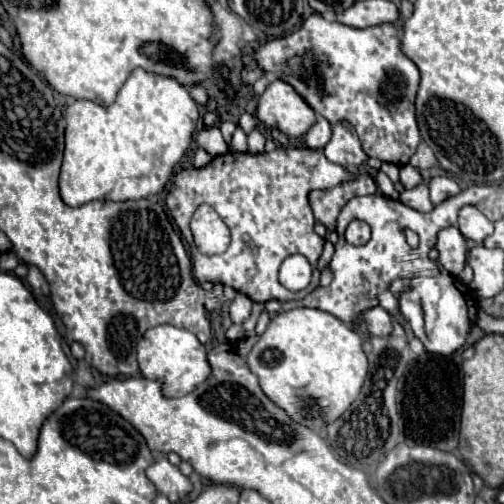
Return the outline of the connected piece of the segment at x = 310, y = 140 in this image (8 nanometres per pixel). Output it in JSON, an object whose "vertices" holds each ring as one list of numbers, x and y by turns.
{"vertices":[[318,117,318,121,304,135,304,141,310,149,324,149,324,145,330,141,330,137,332,137,330,121,324,117]]}

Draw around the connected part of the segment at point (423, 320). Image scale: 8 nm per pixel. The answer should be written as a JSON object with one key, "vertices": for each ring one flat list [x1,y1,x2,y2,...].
{"vertices":[[440,271,434,277,412,277,410,281,412,289,400,295,402,315,430,353,452,355,466,343,470,329,476,323,476,303,472,295,468,295,458,279,450,277,446,271]]}

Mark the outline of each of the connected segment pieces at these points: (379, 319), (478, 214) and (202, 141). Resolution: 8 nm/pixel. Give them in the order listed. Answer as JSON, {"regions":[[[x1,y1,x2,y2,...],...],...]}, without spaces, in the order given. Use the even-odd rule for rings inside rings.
{"regions":[[[374,307,364,317,366,327,376,337,388,337,392,333,392,319,382,307]],[[466,205,460,209,458,229,460,227,462,227,462,235,466,239,472,239,474,243,482,243,494,231,492,221,482,211,474,209,474,205]],[[204,127,202,131,198,131,196,133,196,143,198,143,198,147,206,149,212,157,228,153,228,143,224,141,218,127]]]}

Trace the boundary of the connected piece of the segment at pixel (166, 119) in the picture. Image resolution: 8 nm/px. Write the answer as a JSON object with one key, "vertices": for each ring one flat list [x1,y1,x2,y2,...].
{"vertices":[[136,69,124,87,120,89,116,101,108,107,100,107,92,101,74,101,68,105,66,113,65,149,60,169,60,197,70,207,80,207,90,201,138,201,150,195,158,195,170,183,174,167,184,157,196,127,198,127,198,105,188,95,188,91,170,77,158,77]]}

